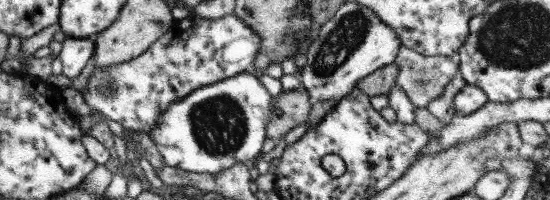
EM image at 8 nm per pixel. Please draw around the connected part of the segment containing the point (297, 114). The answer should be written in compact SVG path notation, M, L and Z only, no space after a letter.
M301 88L283 90L272 98L272 109L268 112L268 121L265 127L265 137L277 141L293 127L308 119L312 101Z

